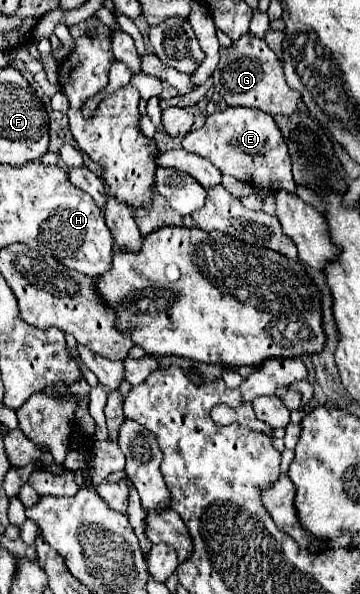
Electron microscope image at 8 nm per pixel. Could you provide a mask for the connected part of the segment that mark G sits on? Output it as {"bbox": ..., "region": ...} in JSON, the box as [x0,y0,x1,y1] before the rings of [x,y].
{"bbox":[214,34,302,116],"region":[[[244,34],[230,48],[220,48],[220,62],[214,72],[214,88],[228,106],[250,106],[268,112],[270,116],[290,116],[298,110],[302,96],[294,92],[284,78],[282,62],[262,38]]]}

